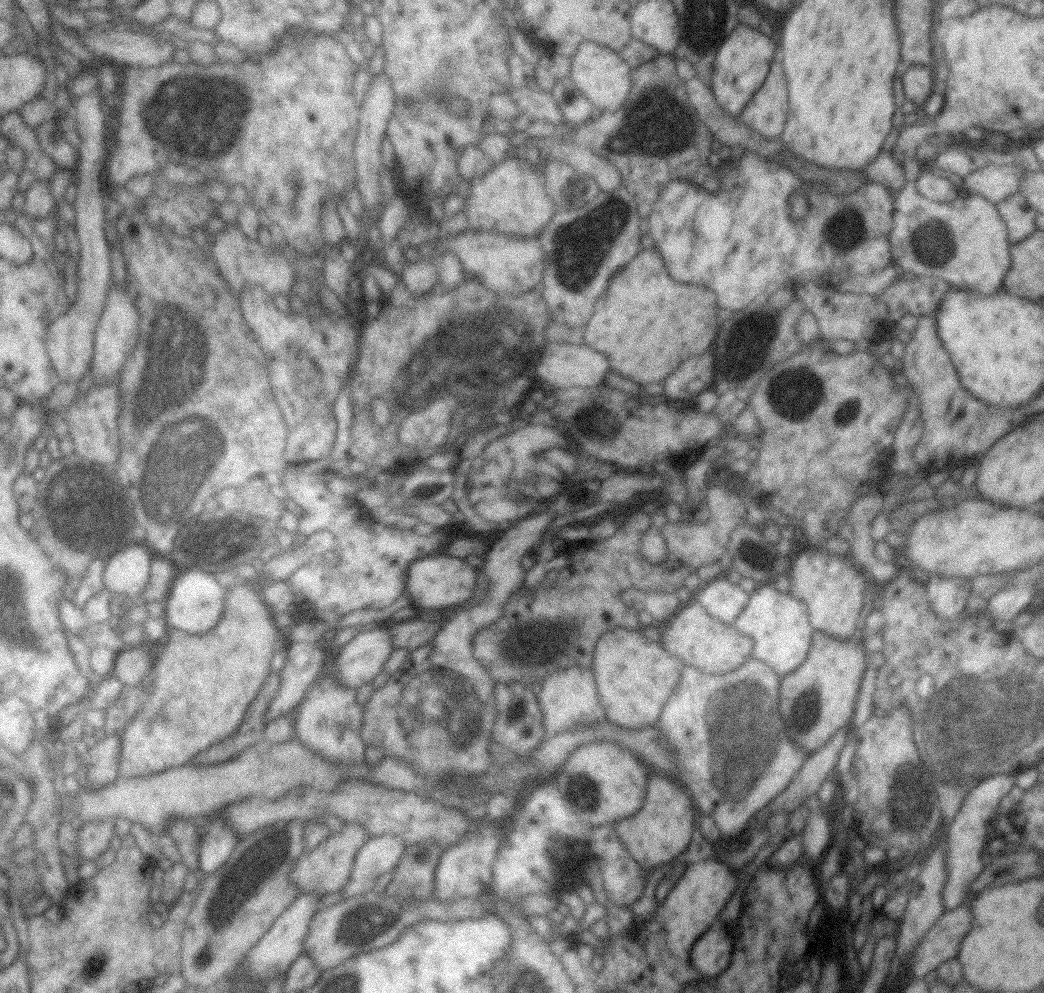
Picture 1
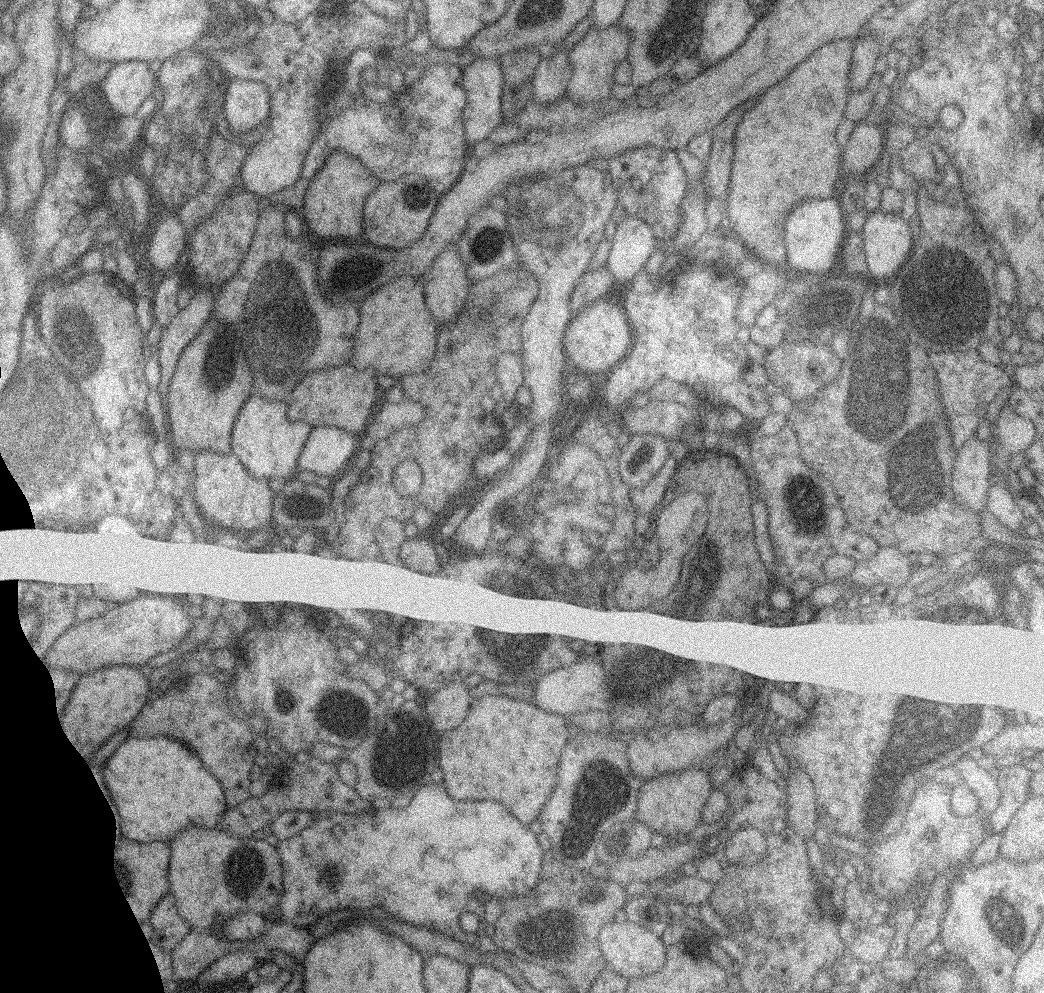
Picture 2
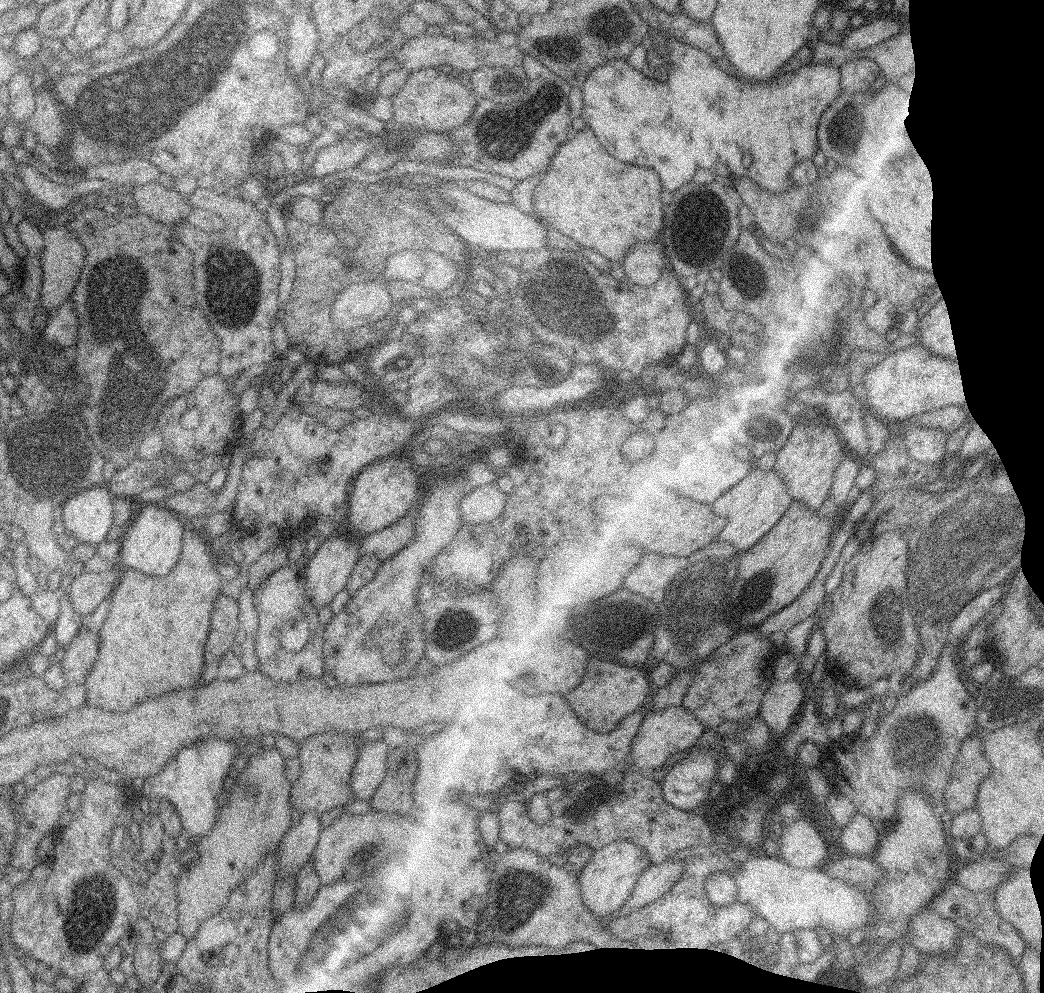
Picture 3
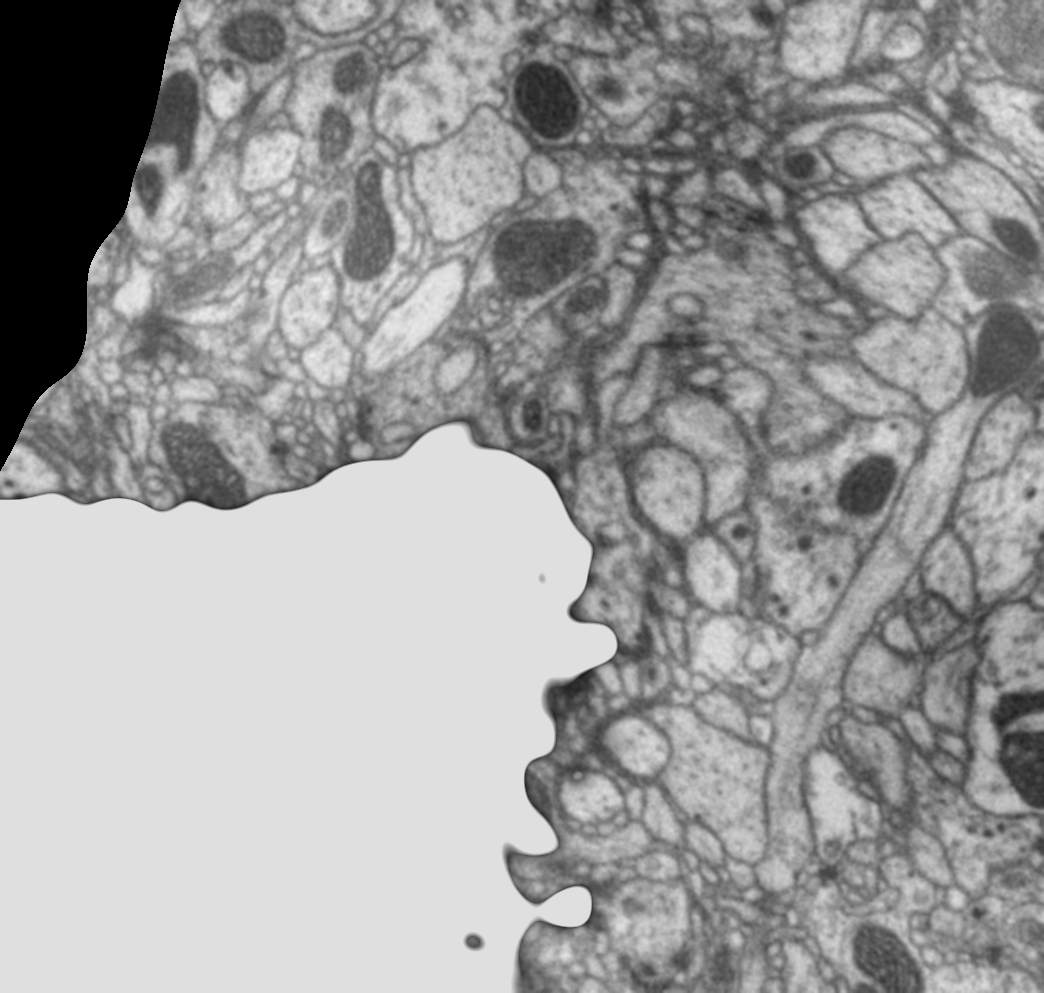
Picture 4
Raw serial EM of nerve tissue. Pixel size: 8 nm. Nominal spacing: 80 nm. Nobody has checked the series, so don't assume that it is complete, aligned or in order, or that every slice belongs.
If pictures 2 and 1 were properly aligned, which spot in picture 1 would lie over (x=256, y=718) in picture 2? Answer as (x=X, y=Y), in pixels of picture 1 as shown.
(x=887, y=399)

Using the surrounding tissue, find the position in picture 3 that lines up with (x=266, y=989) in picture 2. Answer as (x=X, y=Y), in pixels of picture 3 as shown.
(x=848, y=6)

